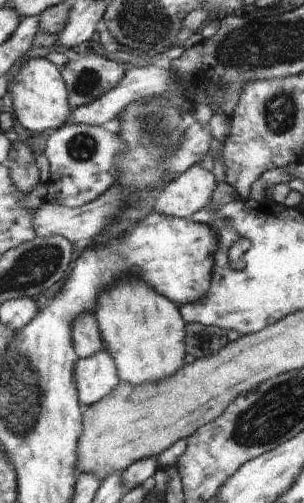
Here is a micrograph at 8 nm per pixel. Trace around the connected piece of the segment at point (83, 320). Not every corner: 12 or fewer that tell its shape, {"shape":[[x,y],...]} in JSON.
{"shape":[[81,313],[71,325],[78,358],[103,350],[94,315]]}

